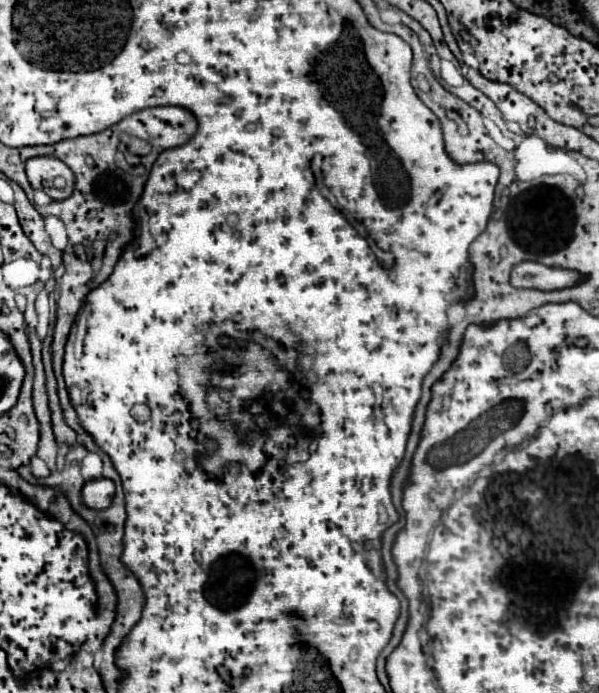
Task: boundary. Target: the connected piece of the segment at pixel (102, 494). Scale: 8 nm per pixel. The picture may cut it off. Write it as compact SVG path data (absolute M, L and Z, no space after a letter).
M100 477L100 479L88 481L84 485L82 499L92 509L106 509L112 503L114 493L116 493L114 481L112 479L106 479L106 477Z

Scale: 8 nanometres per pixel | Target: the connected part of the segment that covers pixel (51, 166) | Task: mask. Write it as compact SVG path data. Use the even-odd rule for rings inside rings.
M32 157L30 161L26 161L26 175L34 189L44 191L56 201L68 199L74 191L72 169L56 157ZM58 179L64 181L64 187L56 185Z

